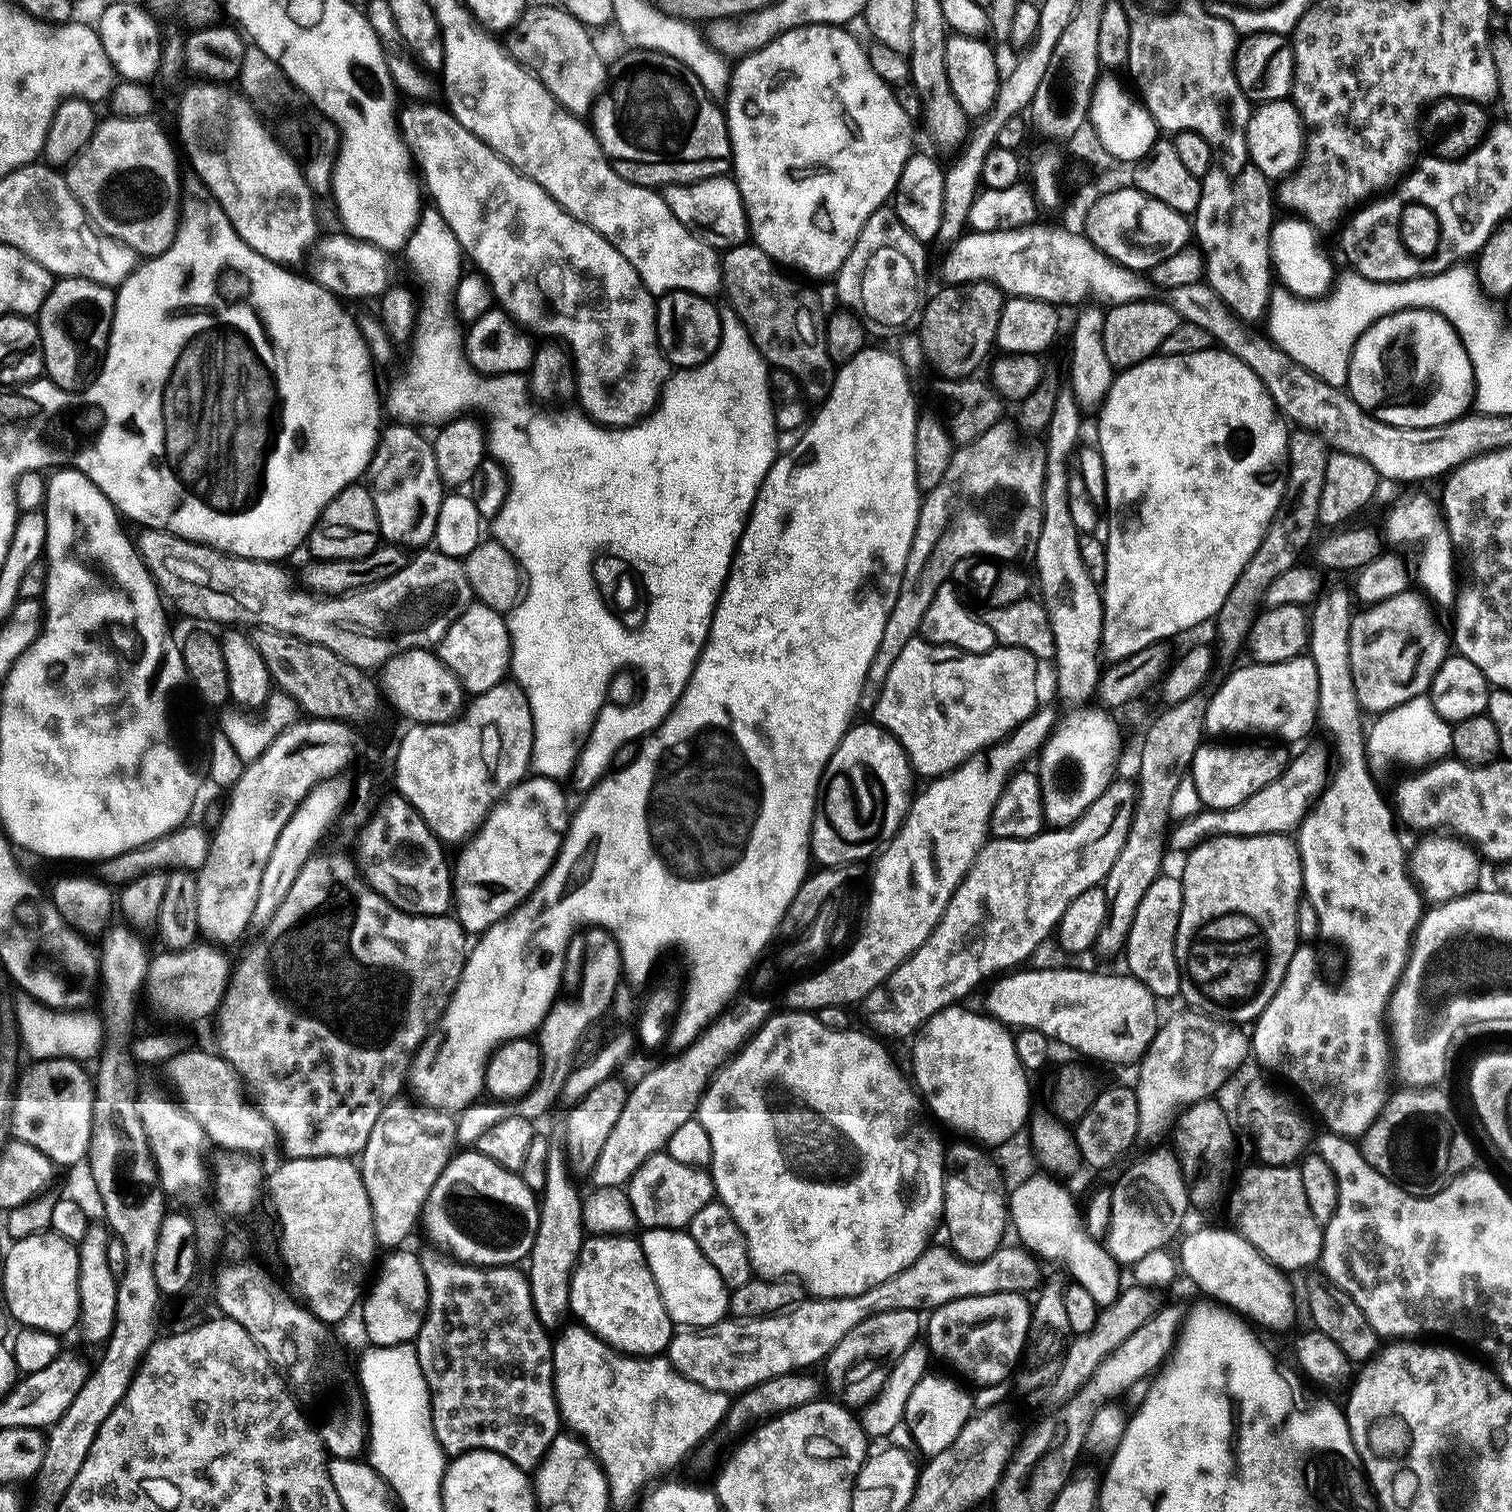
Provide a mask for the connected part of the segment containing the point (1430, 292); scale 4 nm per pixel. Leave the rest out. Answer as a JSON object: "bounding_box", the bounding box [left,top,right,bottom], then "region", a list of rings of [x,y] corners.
{"bounding_box":[1271,262,1505,388],"region":[[[1457,262],[1437,276],[1418,276],[1415,280],[1371,280],[1361,274],[1344,276],[1341,280],[1339,277],[1327,295],[1312,298],[1312,308],[1308,308],[1308,324],[1296,324],[1296,332],[1276,332],[1271,341],[1290,354],[1294,362],[1330,386],[1344,388],[1348,382],[1348,367],[1354,346],[1375,320],[1407,308],[1429,308],[1452,323],[1464,341],[1468,356],[1478,362],[1479,375],[1495,377],[1498,372],[1496,360],[1505,359],[1503,347],[1497,344],[1496,348],[1496,339],[1503,334],[1504,324],[1478,283],[1477,269],[1468,266],[1467,263]]]}

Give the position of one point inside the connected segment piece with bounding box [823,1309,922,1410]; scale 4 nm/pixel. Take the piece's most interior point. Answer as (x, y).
(855, 1377)

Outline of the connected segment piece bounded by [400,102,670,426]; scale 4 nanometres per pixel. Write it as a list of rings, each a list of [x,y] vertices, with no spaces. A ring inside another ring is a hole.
[[[409,103],[409,108],[405,112],[403,109],[401,113],[400,125],[401,129],[406,133],[413,157],[418,161],[419,169],[421,166],[424,170],[424,176],[422,172],[422,180],[426,185],[427,195],[428,192],[432,195],[433,201],[431,200],[431,203],[436,211],[442,214],[442,218],[448,223],[452,233],[456,235],[456,240],[460,243],[463,255],[467,259],[469,256],[470,259],[476,260],[477,265],[475,264],[475,267],[483,273],[488,283],[492,286],[492,295],[495,303],[501,309],[507,310],[513,320],[519,322],[525,329],[531,330],[533,333],[541,332],[544,338],[556,337],[563,338],[566,341],[567,347],[570,349],[571,359],[574,361],[576,392],[580,395],[581,404],[579,404],[579,407],[591,419],[605,426],[631,426],[643,420],[645,416],[649,415],[657,407],[660,394],[664,391],[664,383],[670,375],[668,357],[660,349],[660,339],[656,333],[657,301],[654,299],[653,293],[649,292],[648,287],[641,282],[640,275],[634,270],[634,266],[630,266],[630,262],[626,262],[626,258],[622,258],[622,254],[618,254],[618,250],[614,250],[614,246],[610,246],[610,242],[606,242],[606,238],[602,238],[602,234],[598,234],[590,226],[578,222],[567,210],[560,208],[558,202],[554,202],[554,198],[550,198],[550,194],[546,194],[546,190],[542,190],[542,186],[538,186],[538,182],[523,176],[513,164],[508,163],[504,157],[498,155],[490,146],[483,144],[473,132],[466,130],[466,126],[459,124],[447,107],[440,105],[439,108],[438,105],[432,103]]]

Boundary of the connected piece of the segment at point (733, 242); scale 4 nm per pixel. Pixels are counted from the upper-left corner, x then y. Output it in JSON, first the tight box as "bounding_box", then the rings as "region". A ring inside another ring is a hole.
{"bounding_box":[662,175,749,250],"region":[[[731,175],[711,176],[705,180],[694,180],[682,184],[663,185],[662,195],[670,214],[682,222],[700,239],[717,250],[735,248],[749,239],[748,210],[735,179]]]}

